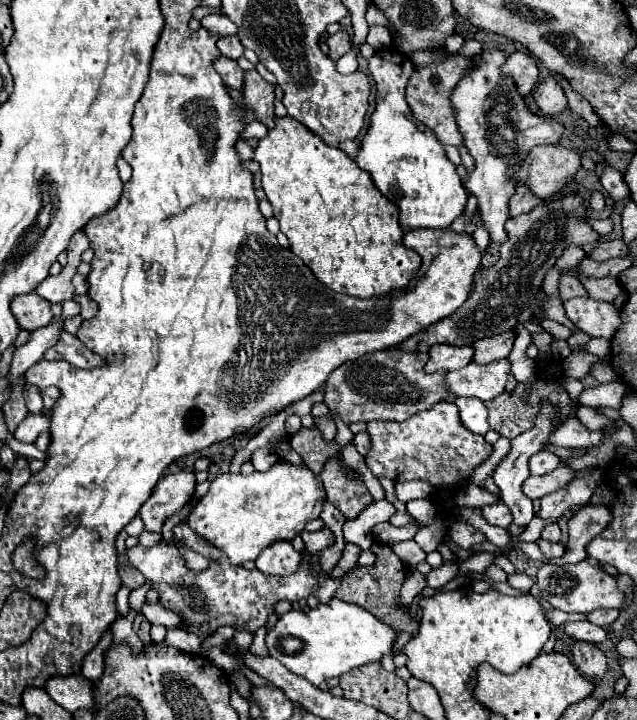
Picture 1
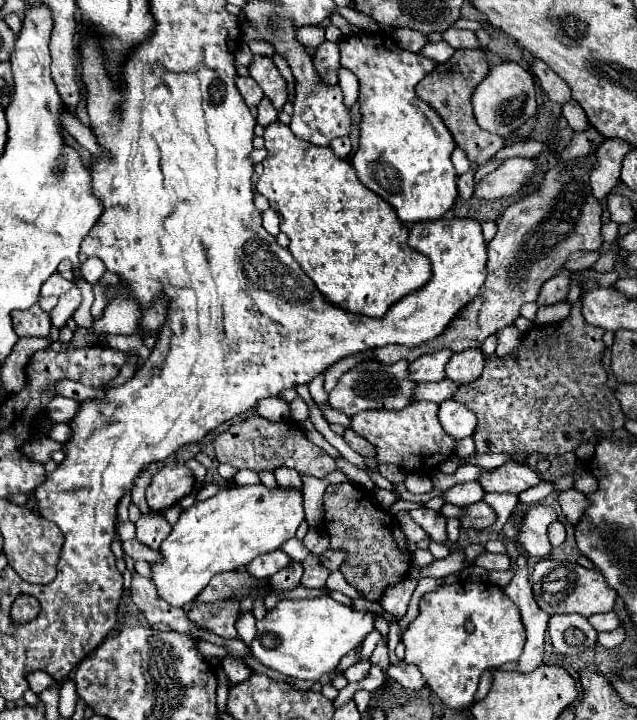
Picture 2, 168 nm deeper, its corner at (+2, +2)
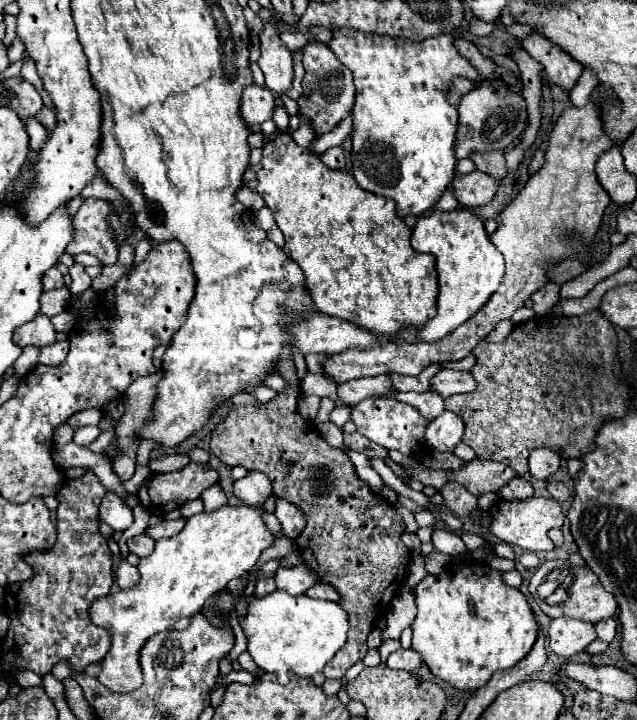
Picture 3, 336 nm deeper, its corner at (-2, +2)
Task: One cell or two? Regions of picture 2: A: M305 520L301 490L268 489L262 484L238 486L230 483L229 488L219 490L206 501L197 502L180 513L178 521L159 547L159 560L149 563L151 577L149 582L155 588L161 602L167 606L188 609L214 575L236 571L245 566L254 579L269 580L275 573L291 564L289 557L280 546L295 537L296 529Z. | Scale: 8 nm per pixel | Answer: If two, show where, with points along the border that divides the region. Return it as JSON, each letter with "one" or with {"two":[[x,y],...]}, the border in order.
{"A":{"two":[[278,549],[263,552],[244,565]]}}

